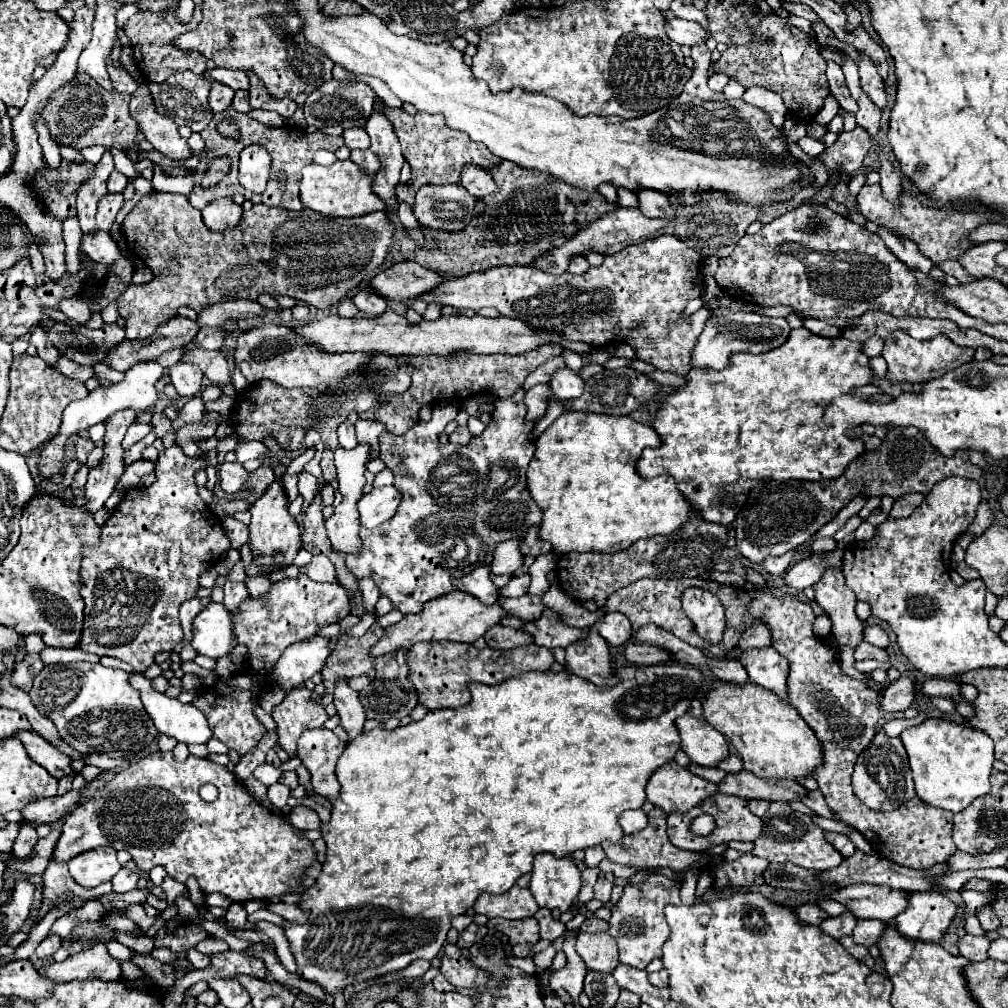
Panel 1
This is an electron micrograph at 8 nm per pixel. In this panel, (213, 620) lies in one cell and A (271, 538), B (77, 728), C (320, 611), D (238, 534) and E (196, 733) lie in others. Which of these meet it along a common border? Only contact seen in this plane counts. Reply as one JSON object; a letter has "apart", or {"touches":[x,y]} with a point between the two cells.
{"A":"apart","B":"apart","C":{"touches":[232,628]},"D":"apart","E":"apart"}

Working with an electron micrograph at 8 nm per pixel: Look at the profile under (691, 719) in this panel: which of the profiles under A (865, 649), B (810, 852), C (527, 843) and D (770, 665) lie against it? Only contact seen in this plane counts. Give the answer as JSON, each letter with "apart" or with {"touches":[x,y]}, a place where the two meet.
{"A":"apart","B":"apart","C":{"touches":[681,716]},"D":"apart"}

